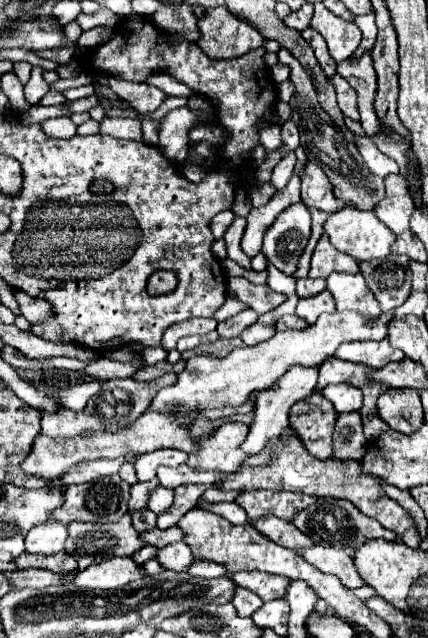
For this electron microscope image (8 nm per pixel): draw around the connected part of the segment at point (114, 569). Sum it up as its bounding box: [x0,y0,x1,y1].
[75,557,145,589]

